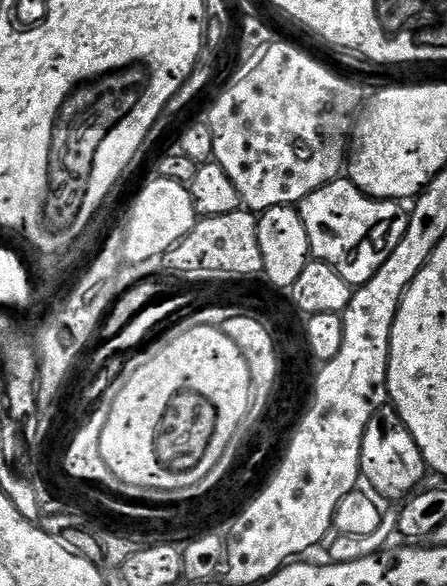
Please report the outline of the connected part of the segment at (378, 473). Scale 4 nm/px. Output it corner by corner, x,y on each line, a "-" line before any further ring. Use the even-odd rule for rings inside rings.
389,403
378,409
376,415
372,415
372,419
368,419
360,459
365,484
367,481
371,485
369,488
379,498
387,497
390,501
401,502
409,498
423,484
421,481
425,479
426,473
428,474
426,460
416,439
412,439
408,427
399,419
398,412

